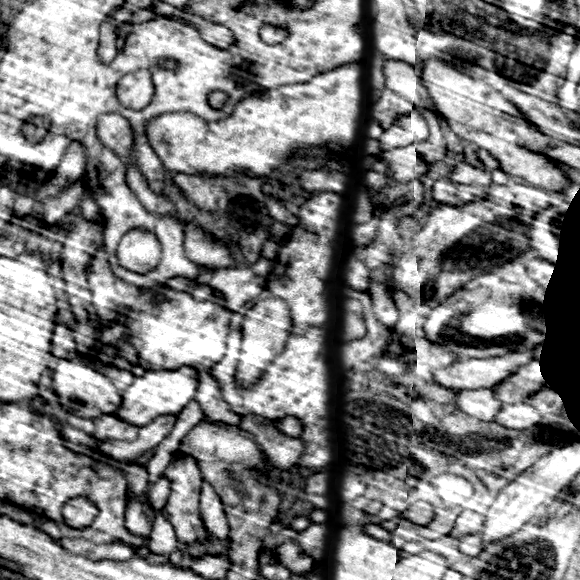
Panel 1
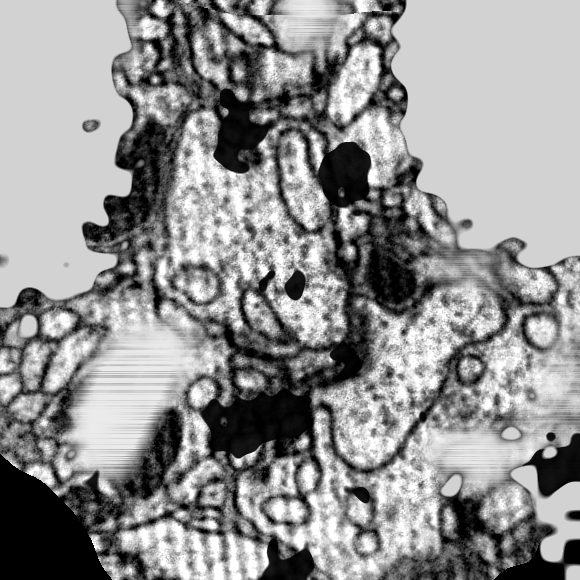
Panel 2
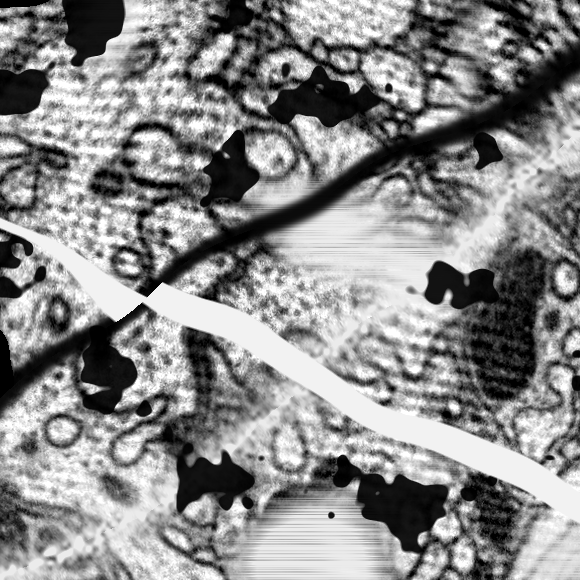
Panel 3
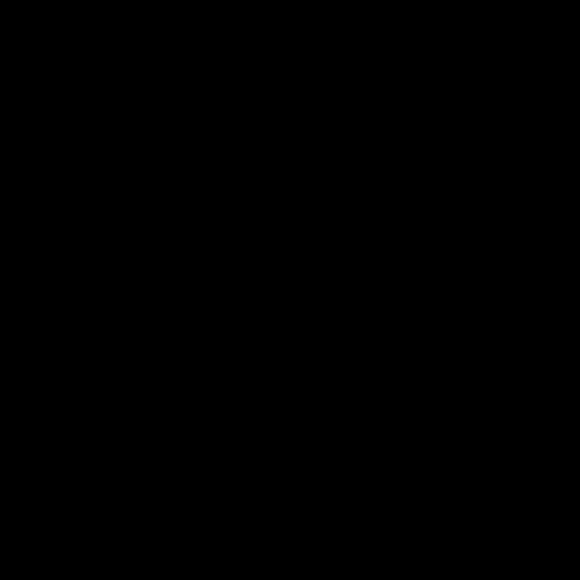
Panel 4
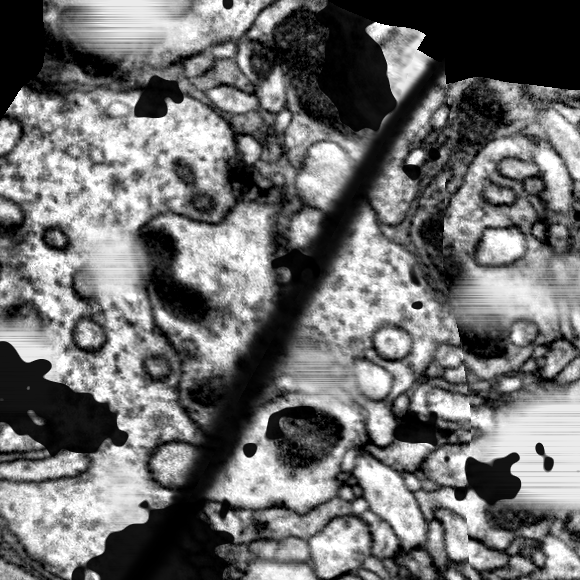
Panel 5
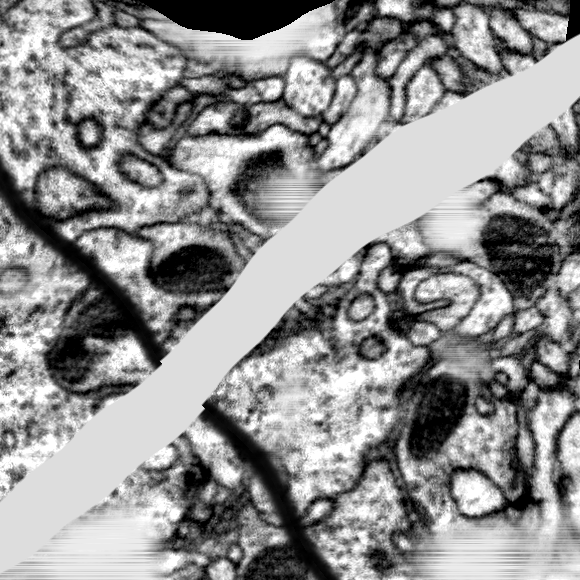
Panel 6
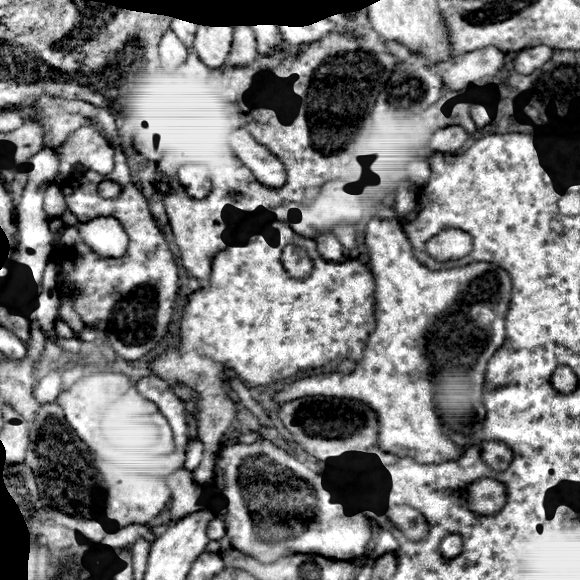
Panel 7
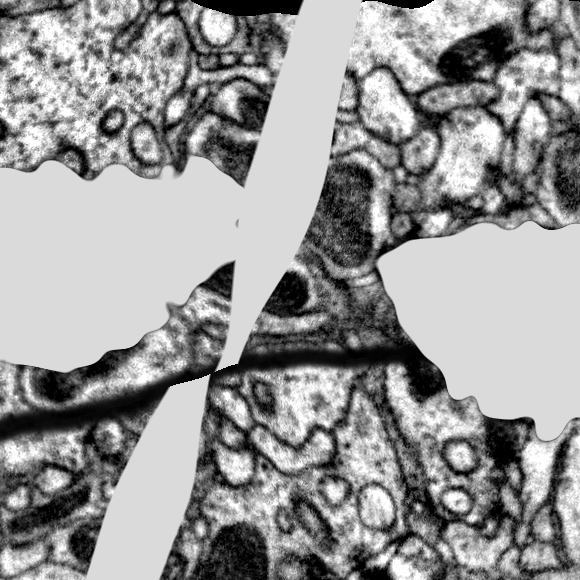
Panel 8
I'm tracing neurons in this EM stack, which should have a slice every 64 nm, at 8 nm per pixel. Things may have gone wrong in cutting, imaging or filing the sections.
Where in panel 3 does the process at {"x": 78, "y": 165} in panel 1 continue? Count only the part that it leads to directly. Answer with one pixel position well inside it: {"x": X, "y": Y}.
{"x": 217, "y": 50}

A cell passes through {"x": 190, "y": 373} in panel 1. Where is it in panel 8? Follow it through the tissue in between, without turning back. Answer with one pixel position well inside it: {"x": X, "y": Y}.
{"x": 473, "y": 142}

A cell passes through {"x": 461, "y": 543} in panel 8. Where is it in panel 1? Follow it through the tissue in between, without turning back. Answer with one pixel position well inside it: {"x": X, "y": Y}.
{"x": 469, "y": 523}

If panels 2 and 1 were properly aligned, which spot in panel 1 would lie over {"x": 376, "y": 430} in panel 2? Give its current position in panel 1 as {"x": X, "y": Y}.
{"x": 337, "y": 101}

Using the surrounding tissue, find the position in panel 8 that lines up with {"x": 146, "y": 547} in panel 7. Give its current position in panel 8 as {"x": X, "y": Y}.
{"x": 486, "y": 192}

